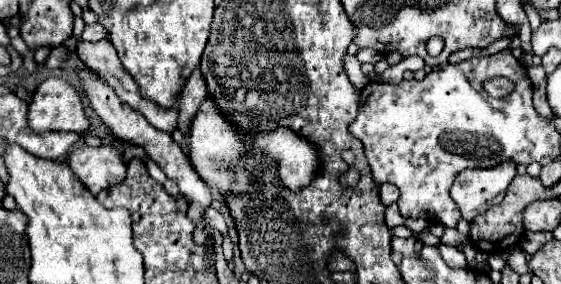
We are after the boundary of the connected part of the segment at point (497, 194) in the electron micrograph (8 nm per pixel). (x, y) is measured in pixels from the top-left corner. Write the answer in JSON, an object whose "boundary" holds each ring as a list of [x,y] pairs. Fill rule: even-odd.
{"boundary":[[[504,162],[496,168],[468,168],[460,172],[450,188],[450,196],[458,204],[460,216],[472,222],[478,214],[500,204],[514,176],[516,164],[512,162]]]}

